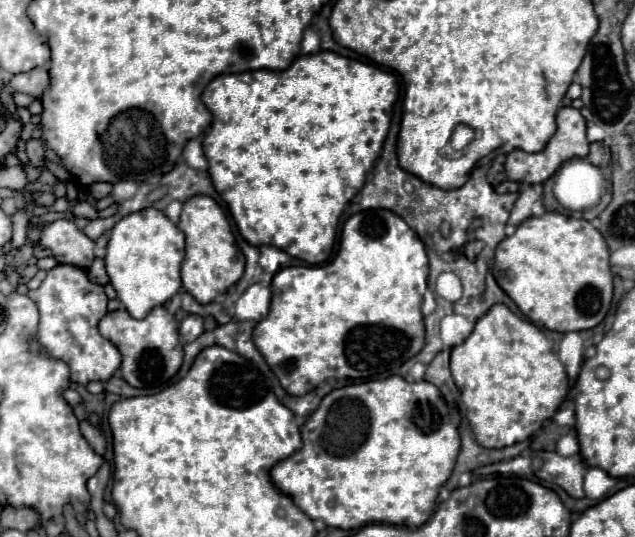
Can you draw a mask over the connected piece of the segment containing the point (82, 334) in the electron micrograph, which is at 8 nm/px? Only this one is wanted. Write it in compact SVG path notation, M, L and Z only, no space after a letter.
M58 264L48 270L46 280L38 290L30 290L28 296L36 302L40 310L40 326L38 340L46 348L52 358L64 360L70 366L70 378L76 384L86 386L92 380L106 382L120 368L120 352L118 348L100 336L98 322L106 314L108 298L104 288L94 284L84 270L76 266Z

